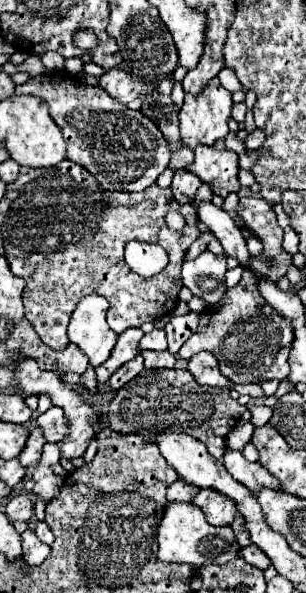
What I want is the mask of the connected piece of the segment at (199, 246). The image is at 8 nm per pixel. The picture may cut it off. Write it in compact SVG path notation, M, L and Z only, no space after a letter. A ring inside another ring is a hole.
M207 231L207 233L203 233L189 249L187 249L187 253L185 253L185 261L191 261L191 259L195 259L199 253L203 253L205 251L205 247L209 245L209 241L213 239L213 235Z

